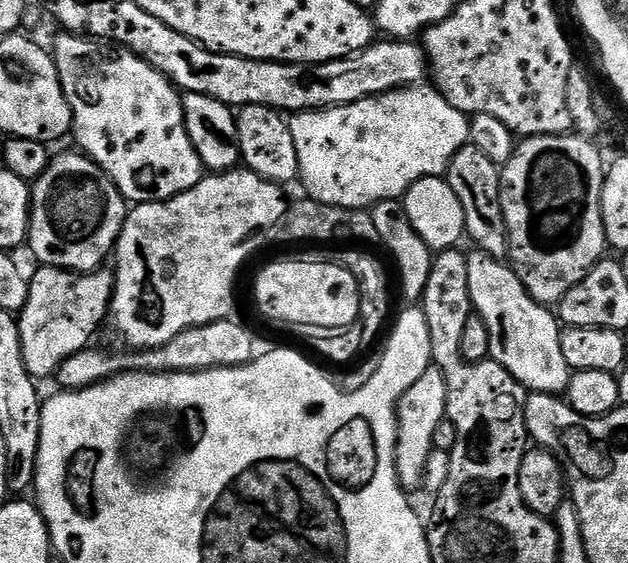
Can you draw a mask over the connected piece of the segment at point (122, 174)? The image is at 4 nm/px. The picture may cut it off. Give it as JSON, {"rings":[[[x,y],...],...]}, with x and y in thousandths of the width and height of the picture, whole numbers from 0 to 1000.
{"rings":[[[96,57],[89,67],[89,76],[80,82],[80,94],[89,105],[89,126],[99,149],[99,163],[115,194],[115,238],[129,268],[146,281],[161,295],[182,320],[182,327],[191,336],[191,345],[205,361],[221,362],[225,359],[263,359],[315,327],[320,316],[326,314],[328,304],[325,293],[318,290],[318,272],[309,263],[303,242],[296,234],[293,218],[293,178],[288,162],[282,160],[256,124],[248,124],[226,99],[220,99],[212,89],[201,82],[180,78],[177,75],[162,75],[151,67],[126,67],[121,60]]]}

